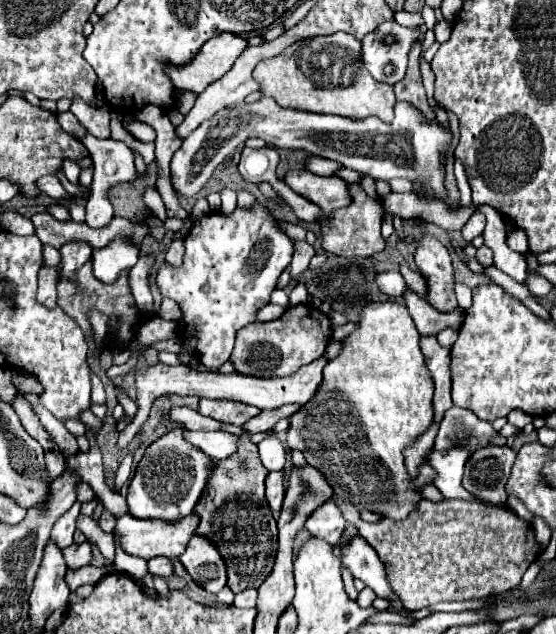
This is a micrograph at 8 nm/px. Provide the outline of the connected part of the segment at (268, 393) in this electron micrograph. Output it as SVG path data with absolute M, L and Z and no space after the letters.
M317 358L315 362L299 368L293 376L287 378L269 378L259 380L255 376L241 376L237 372L231 374L219 374L219 372L207 372L207 370L195 370L187 366L167 366L163 362L147 368L139 368L135 372L135 386L137 386L137 404L139 410L133 418L133 422L119 432L117 446L123 450L127 444L135 438L135 434L141 430L143 422L149 416L149 406L153 400L167 396L167 394L179 394L179 396L199 396L199 398L223 398L223 400L235 400L243 404L257 406L259 410L273 410L283 404L307 404L307 400L313 398L313 392L317 392L317 384L321 384L321 372L325 366L325 358Z

